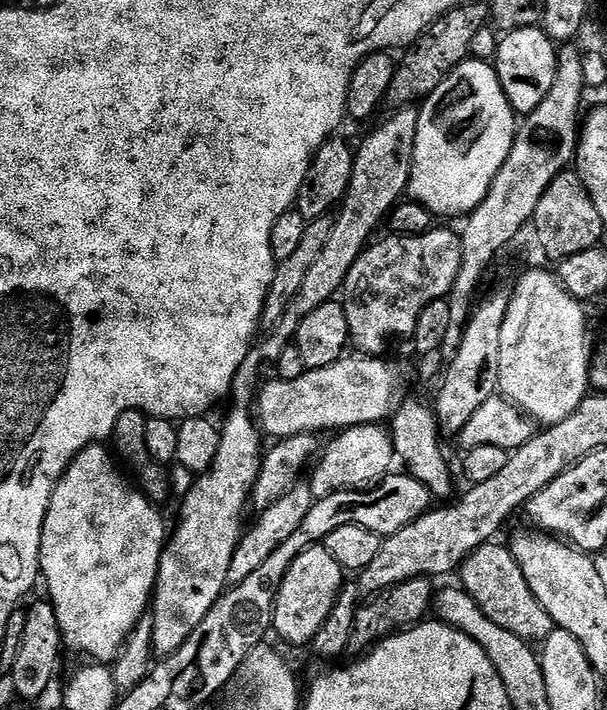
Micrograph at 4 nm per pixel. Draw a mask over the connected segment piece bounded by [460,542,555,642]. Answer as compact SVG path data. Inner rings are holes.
M496 543L481 544L467 557L460 568L461 585L492 621L523 640L542 642L551 634L555 624L545 608L534 598L511 549Z

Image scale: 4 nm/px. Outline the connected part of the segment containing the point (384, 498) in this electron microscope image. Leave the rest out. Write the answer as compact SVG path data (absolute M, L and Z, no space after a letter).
M388 474L375 486L368 486L363 490L333 491L323 497L325 500L317 499L311 507L320 510L322 518L314 518L314 520L322 520L322 524L320 528L312 528L312 530L318 530L325 537L338 526L357 524L369 528L371 532L380 533L381 537L393 536L402 526L417 520L433 507L434 497L427 486L409 474L394 475Z

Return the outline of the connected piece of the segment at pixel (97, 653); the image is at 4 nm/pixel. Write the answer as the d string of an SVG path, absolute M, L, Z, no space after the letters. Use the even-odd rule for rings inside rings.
M95 442L80 451L52 491L40 543L40 570L43 583L48 583L47 599L56 608L63 643L109 665L137 631L136 620L145 619L149 611L166 528L164 532L164 520L156 509L159 507L116 469L113 453L100 446Z

